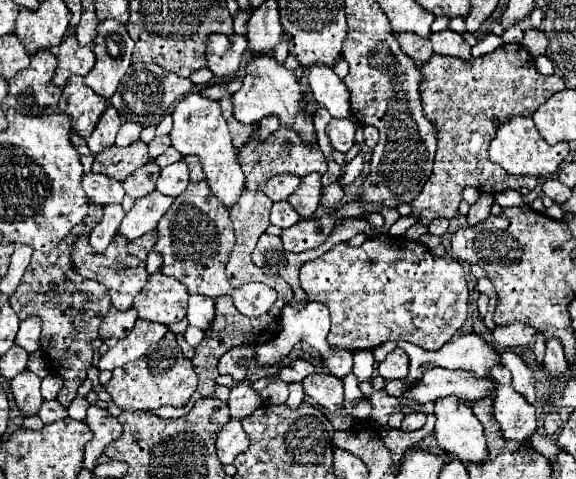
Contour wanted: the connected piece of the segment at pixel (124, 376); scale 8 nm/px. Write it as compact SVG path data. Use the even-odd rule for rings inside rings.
M168 332L156 346L136 362L130 362L122 368L112 372L112 378L102 388L112 396L112 402L122 410L136 412L136 410L152 410L158 406L186 406L190 396L196 392L198 376L194 372L192 362L182 354L180 346L176 344L176 336Z

